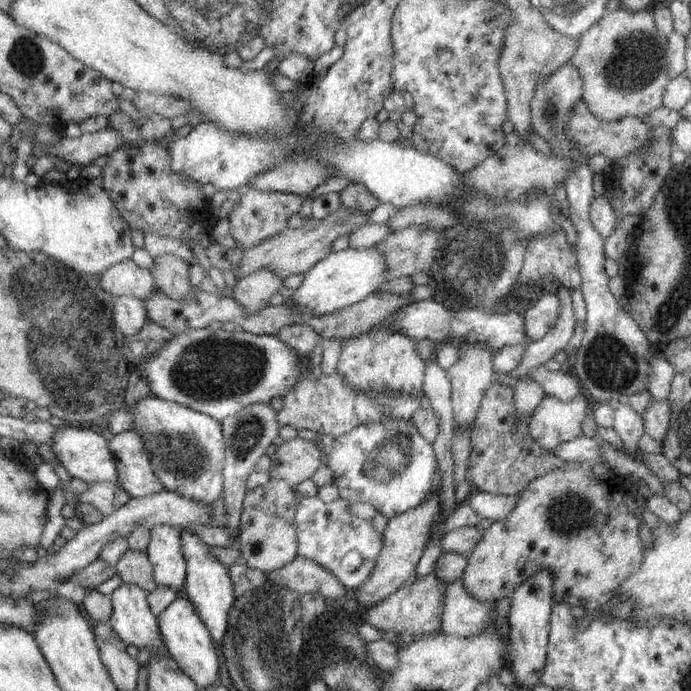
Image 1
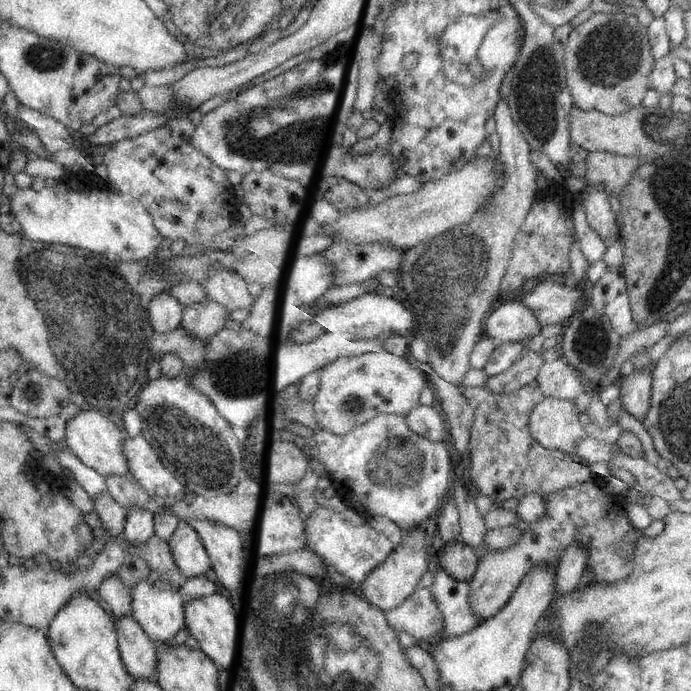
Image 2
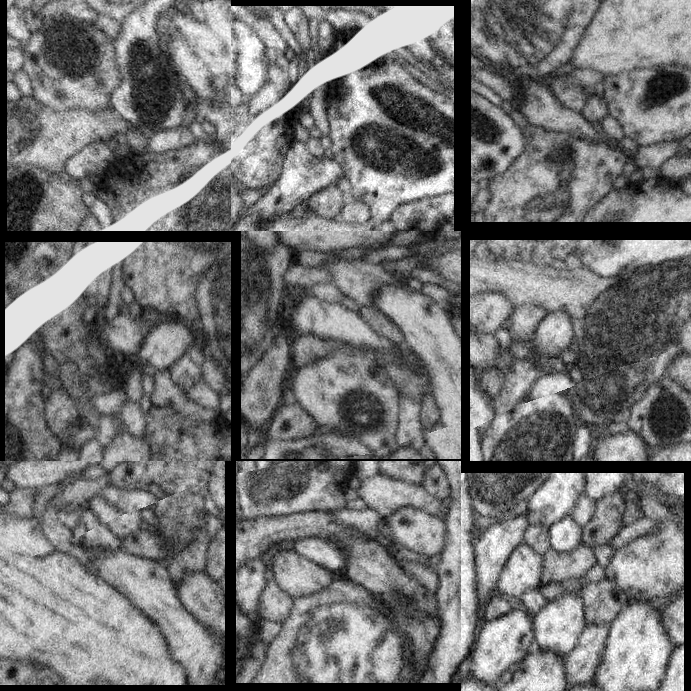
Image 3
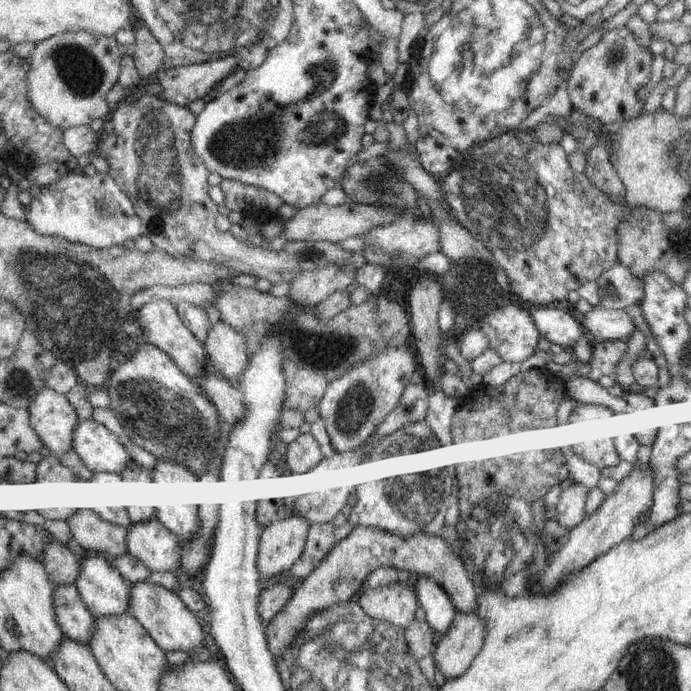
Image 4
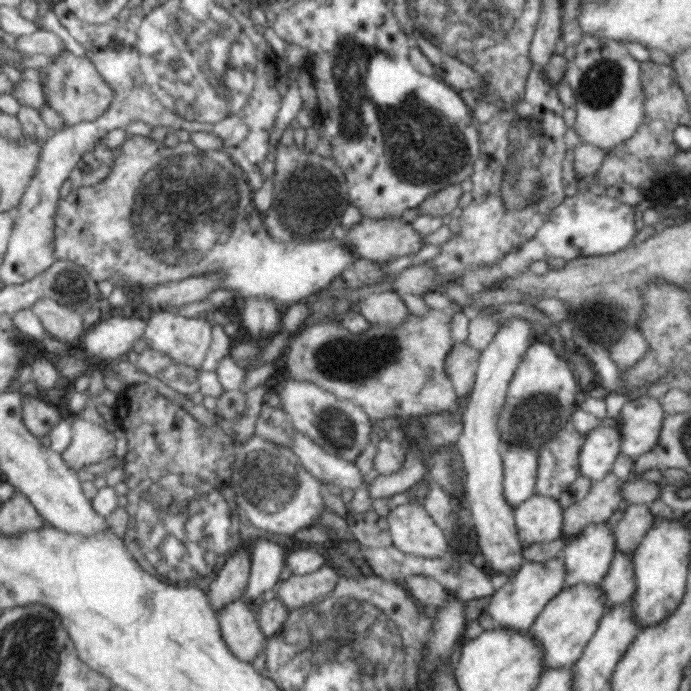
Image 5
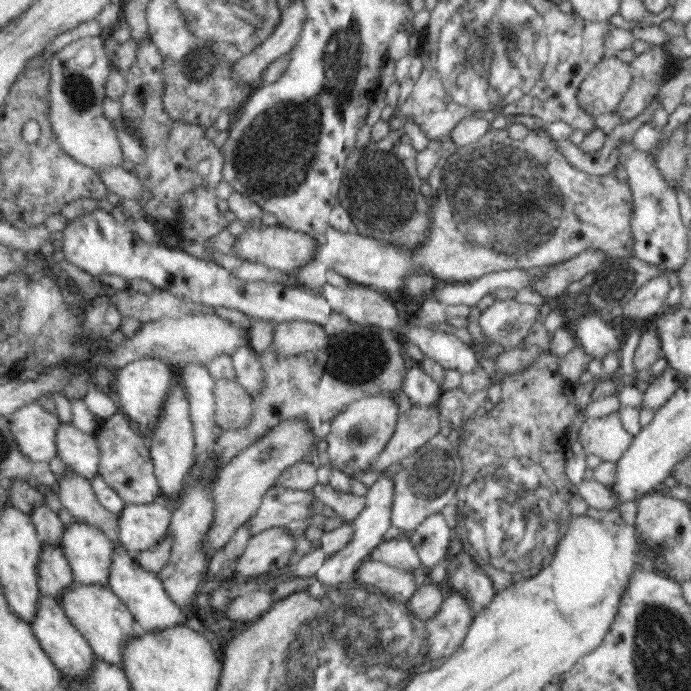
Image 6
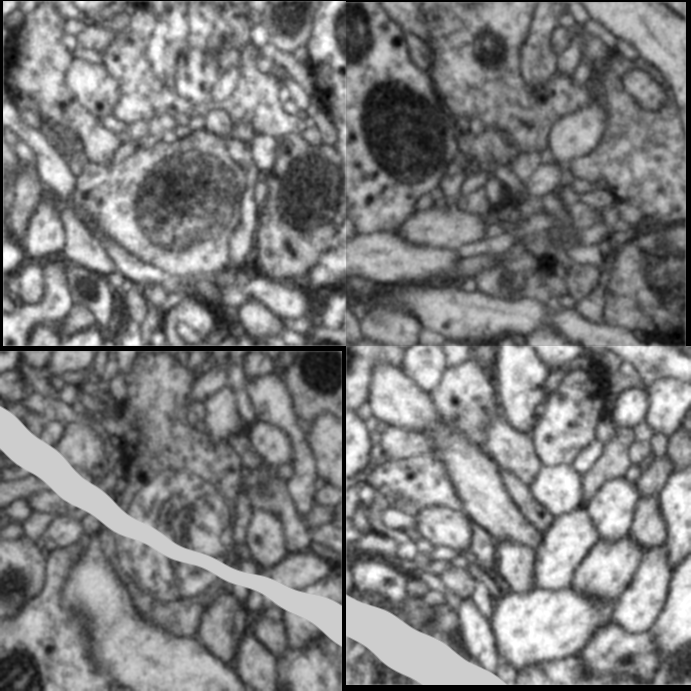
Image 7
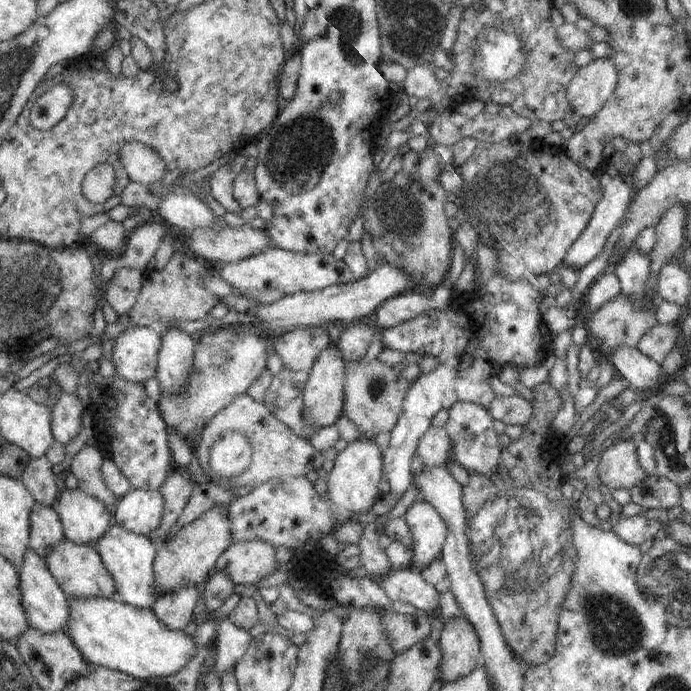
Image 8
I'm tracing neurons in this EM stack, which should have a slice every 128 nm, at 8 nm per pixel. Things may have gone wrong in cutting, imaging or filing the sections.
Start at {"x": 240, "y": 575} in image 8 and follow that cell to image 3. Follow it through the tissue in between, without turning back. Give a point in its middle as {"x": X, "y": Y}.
{"x": 416, "y": 530}

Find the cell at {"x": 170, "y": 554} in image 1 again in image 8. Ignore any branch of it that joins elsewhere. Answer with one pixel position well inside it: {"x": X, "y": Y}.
{"x": 140, "y": 510}

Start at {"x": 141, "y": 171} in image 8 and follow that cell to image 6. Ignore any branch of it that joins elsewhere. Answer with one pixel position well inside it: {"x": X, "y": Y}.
{"x": 77, "y": 79}

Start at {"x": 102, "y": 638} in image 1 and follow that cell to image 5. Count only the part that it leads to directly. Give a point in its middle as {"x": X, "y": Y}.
{"x": 618, "y": 585}

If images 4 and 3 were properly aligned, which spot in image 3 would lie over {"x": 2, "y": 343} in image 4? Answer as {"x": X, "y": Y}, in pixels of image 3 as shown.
{"x": 679, "y": 376}

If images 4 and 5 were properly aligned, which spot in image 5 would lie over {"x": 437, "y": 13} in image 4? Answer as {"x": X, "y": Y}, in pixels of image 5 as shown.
{"x": 251, "y": 13}

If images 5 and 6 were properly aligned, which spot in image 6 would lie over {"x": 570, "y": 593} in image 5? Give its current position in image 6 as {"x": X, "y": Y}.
{"x": 116, "y": 608}

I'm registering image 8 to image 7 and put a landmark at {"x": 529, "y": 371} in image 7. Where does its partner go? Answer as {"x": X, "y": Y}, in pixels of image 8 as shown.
{"x": 175, "y": 395}

